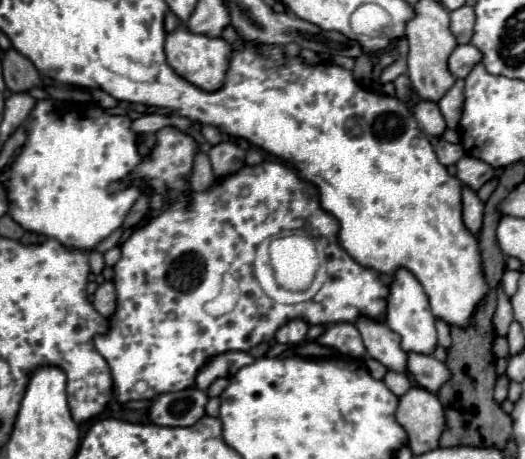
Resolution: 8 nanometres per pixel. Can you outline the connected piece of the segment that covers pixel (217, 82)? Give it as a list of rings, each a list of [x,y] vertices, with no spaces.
[[[178,27],[170,35],[166,35],[164,55],[168,65],[188,83],[196,85],[202,91],[216,91],[224,85],[224,77],[228,71],[228,61],[232,55],[232,45],[222,37],[200,37],[190,33],[186,27]]]

